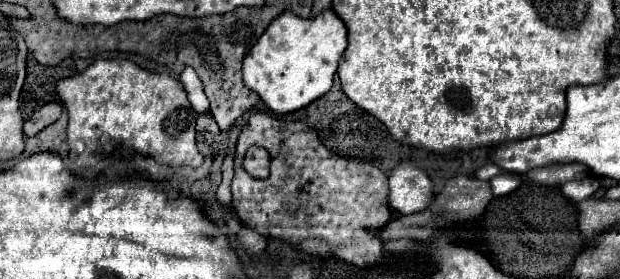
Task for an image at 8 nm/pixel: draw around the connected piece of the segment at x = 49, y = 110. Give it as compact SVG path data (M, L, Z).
M53 101L53 103L45 103L27 123L25 123L25 133L31 137L31 135L37 135L41 129L45 129L47 125L55 123L59 119L59 115L63 113L63 105Z

